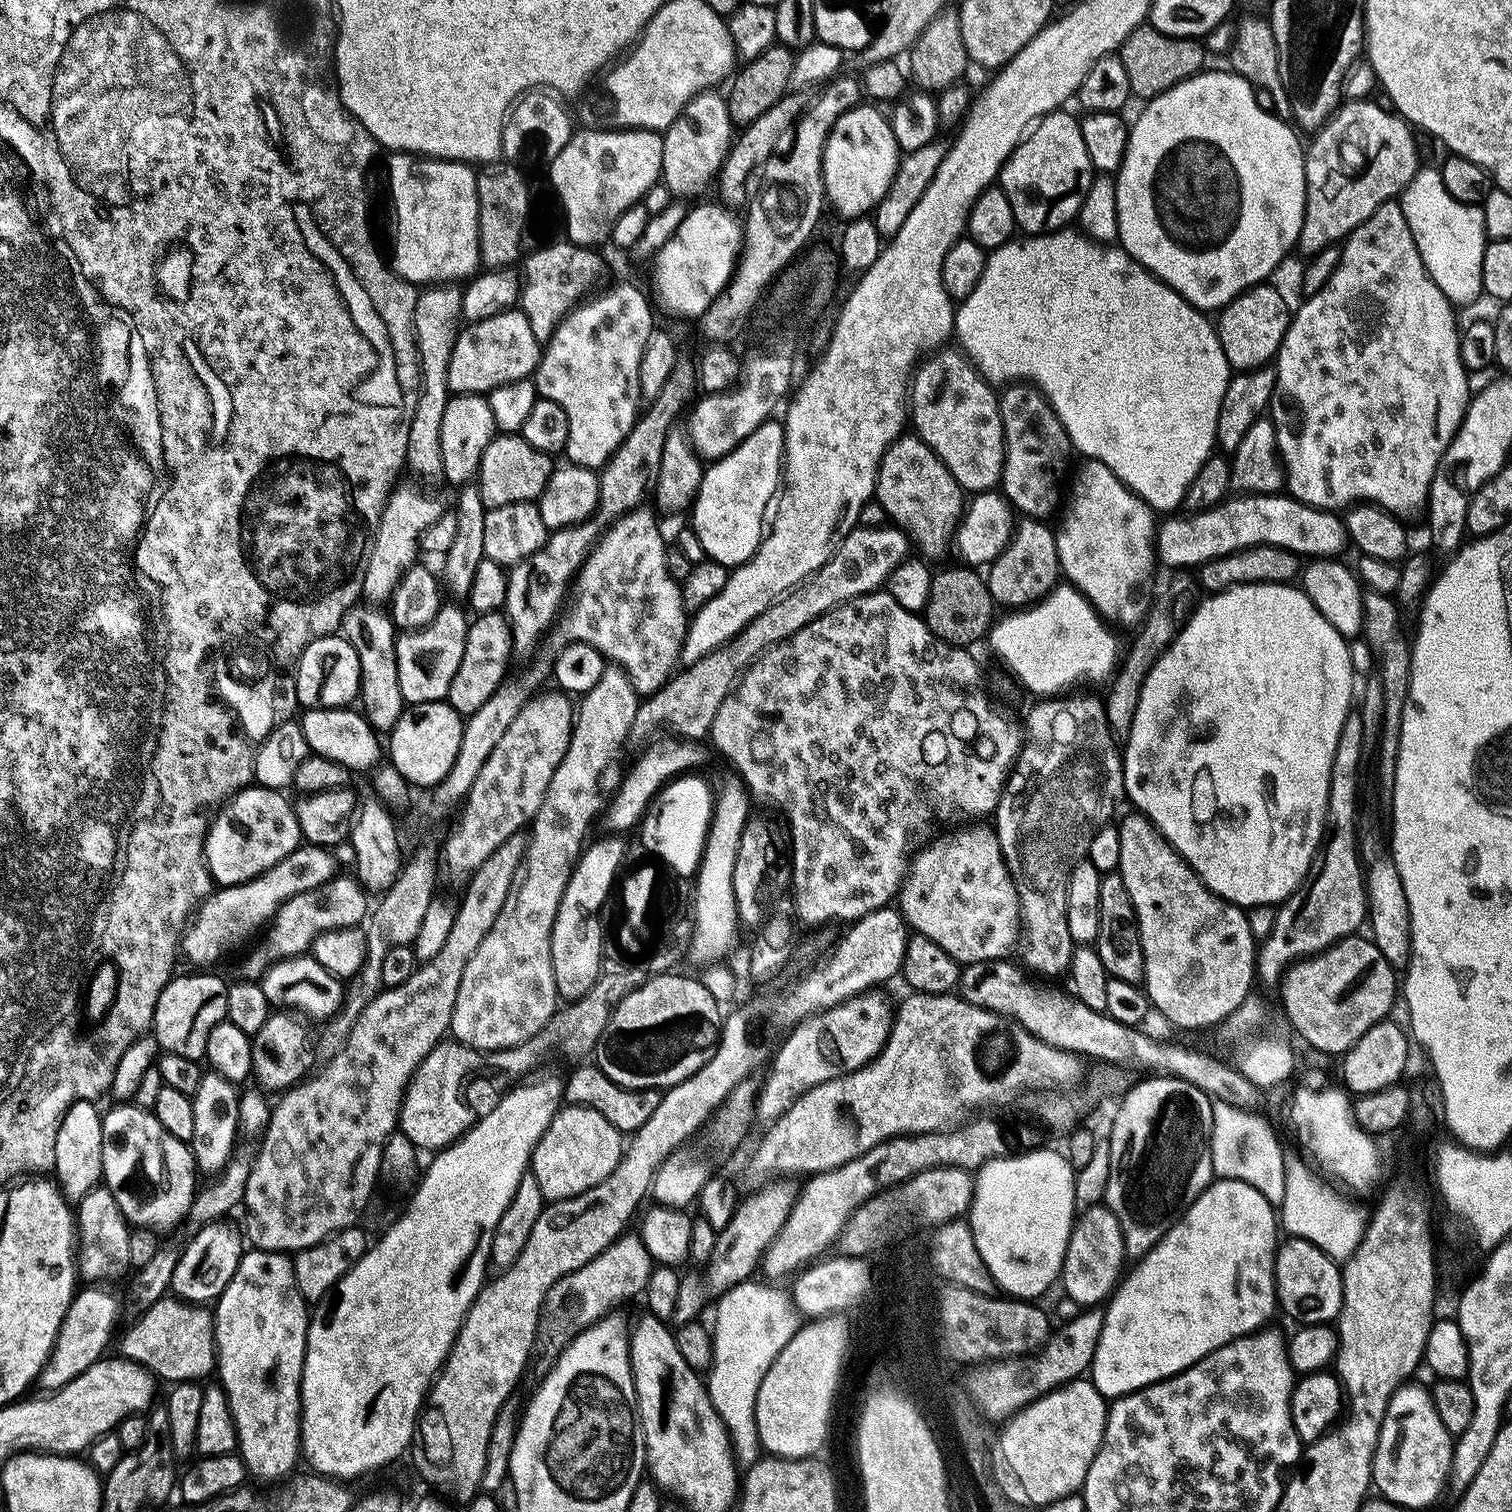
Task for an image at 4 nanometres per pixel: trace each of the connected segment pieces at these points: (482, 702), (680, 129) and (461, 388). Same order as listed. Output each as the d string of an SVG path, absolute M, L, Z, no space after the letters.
M491 612L489 616L479 615L471 623L466 638L466 654L462 654L462 666L458 666L458 678L454 678L454 686L450 686L447 703L451 704L459 716L470 717L478 714L494 694L509 679L508 667L514 661L512 650L512 626L507 615Z
M719 91L703 92L684 113L663 133L665 142L665 157L662 161L663 183L672 191L673 197L688 198L696 196L708 183L719 175L725 165L729 153L733 149L734 125L730 118L727 99L719 96Z
M520 310L503 312L465 327L457 335L450 358L448 389L457 396L484 396L502 386L532 380L540 366L541 355L542 341L534 334L531 320Z

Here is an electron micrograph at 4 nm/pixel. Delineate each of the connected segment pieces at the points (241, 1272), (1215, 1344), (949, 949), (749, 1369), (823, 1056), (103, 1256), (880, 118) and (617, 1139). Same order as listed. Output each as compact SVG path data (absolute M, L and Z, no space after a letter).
M245 1251L238 1266L238 1274L234 1274L234 1282L230 1282L230 1286L226 1286L226 1290L220 1295L214 1315L216 1359L218 1377L220 1376L218 1384L228 1397L229 1410L236 1424L238 1455L253 1481L265 1480L268 1484L275 1480L287 1481L297 1471L296 1463L302 1460L304 1425L300 1395L310 1323L310 1305L302 1290L298 1290L293 1257L282 1252Z
M1242 1181L1213 1182L1160 1245L1123 1277L1104 1312L1102 1338L1090 1369L1091 1384L1105 1398L1131 1396L1187 1372L1222 1346L1271 1325L1272 1315L1278 1312L1276 1228L1278 1232L1277 1209L1254 1187Z
M968 826L965 832L957 836L944 836L933 842L929 848L915 853L904 886L898 897L898 908L903 913L909 929L913 933L938 942L950 958L957 960L961 966L1002 960L1017 951L1022 939L1022 921L1020 918L1020 899L1016 883L1004 860L1002 846L996 837L995 827Z
M747 1282L730 1289L719 1297L720 1309L716 1312L716 1328L714 1324L714 1355L712 1367L706 1376L708 1393L722 1418L722 1422L728 1428L728 1434L732 1438L734 1455L741 1465L751 1466L761 1459L762 1445L760 1443L760 1425L756 1422L756 1403L760 1401L762 1382L766 1374L778 1362L782 1350L790 1346L790 1342L796 1336L792 1333L792 1315L797 1313L793 1301L787 1291L779 1292L779 1287L769 1286L767 1283L756 1284Z
M868 991L828 1012L812 1015L791 1029L792 1037L785 1042L780 1053L775 1053L770 1064L772 1073L769 1074L768 1081L763 1081L759 1092L759 1100L756 1101L756 1116L760 1120L761 1118L768 1120L767 1122L779 1120L788 1113L789 1108L800 1099L803 1093L811 1091L819 1084L851 1077L861 1068L869 1067L883 1053L884 1049L889 1047L894 1031L894 1004L892 1008L891 1002L880 992L882 991Z
M106 1186L95 1188L94 1191L81 1201L78 1206L78 1268L81 1277L88 1280L87 1283L98 1284L106 1278L116 1280L126 1272L131 1271L130 1242L133 1236L133 1229L128 1219L122 1214L114 1194Z
M861 106L847 112L834 126L828 136L826 150L824 151L824 195L827 203L836 207L840 216L845 216L845 221L851 222L860 217L867 217L875 213L876 207L886 198L890 186L896 177L896 171L902 159L902 151L895 140L892 121L887 115L883 116L876 108Z
M561 1107L550 1130L536 1147L530 1165L531 1175L538 1178L545 1201L559 1202L594 1190L618 1170L626 1151L625 1137L598 1110Z

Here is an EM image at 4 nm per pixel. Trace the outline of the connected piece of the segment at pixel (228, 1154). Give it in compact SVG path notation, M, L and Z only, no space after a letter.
M210 1072L193 1097L194 1104L194 1138L190 1142L192 1155L195 1158L197 1171L206 1178L215 1178L228 1168L236 1155L236 1142L240 1140L239 1104L241 1093L237 1085Z

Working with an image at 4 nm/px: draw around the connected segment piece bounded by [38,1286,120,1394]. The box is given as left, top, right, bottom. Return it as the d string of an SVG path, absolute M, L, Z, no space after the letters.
M90 1286L86 1292L81 1291L72 1302L72 1308L66 1316L66 1322L58 1336L56 1349L44 1373L40 1375L39 1387L44 1387L45 1393L60 1392L70 1382L82 1378L86 1370L96 1367L99 1360L105 1359L108 1343L116 1332L116 1323L120 1320L120 1300L112 1292L103 1292L103 1287Z

